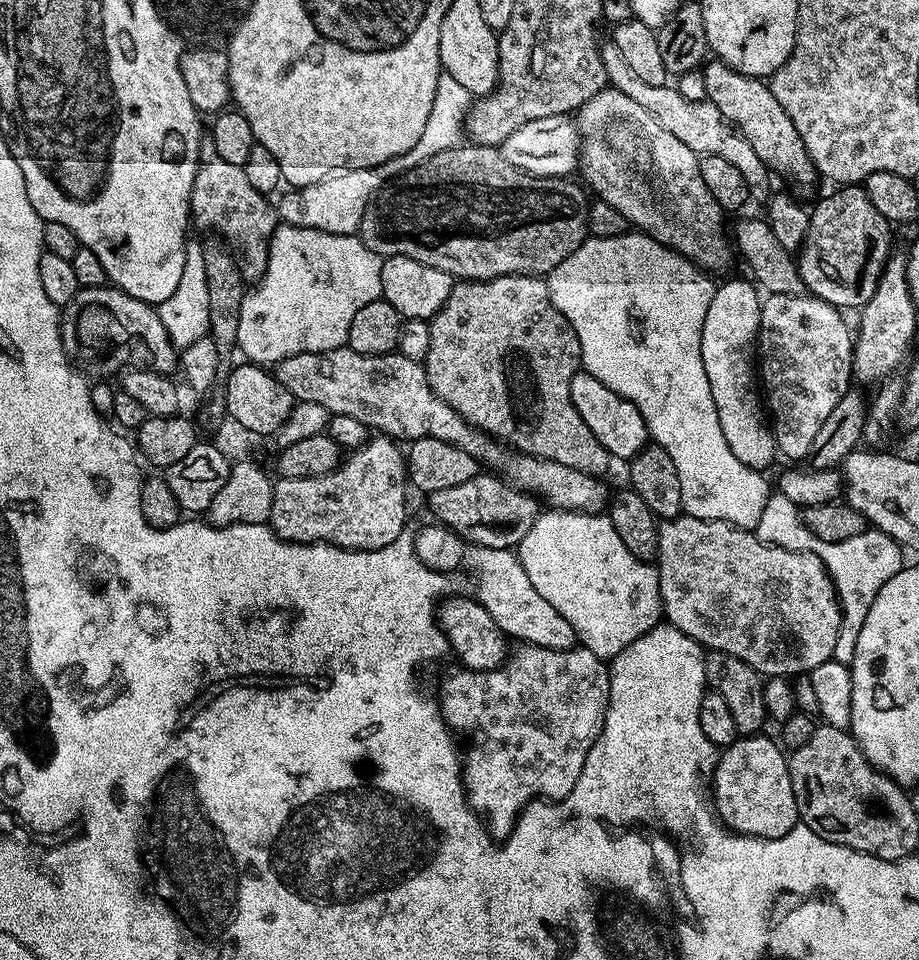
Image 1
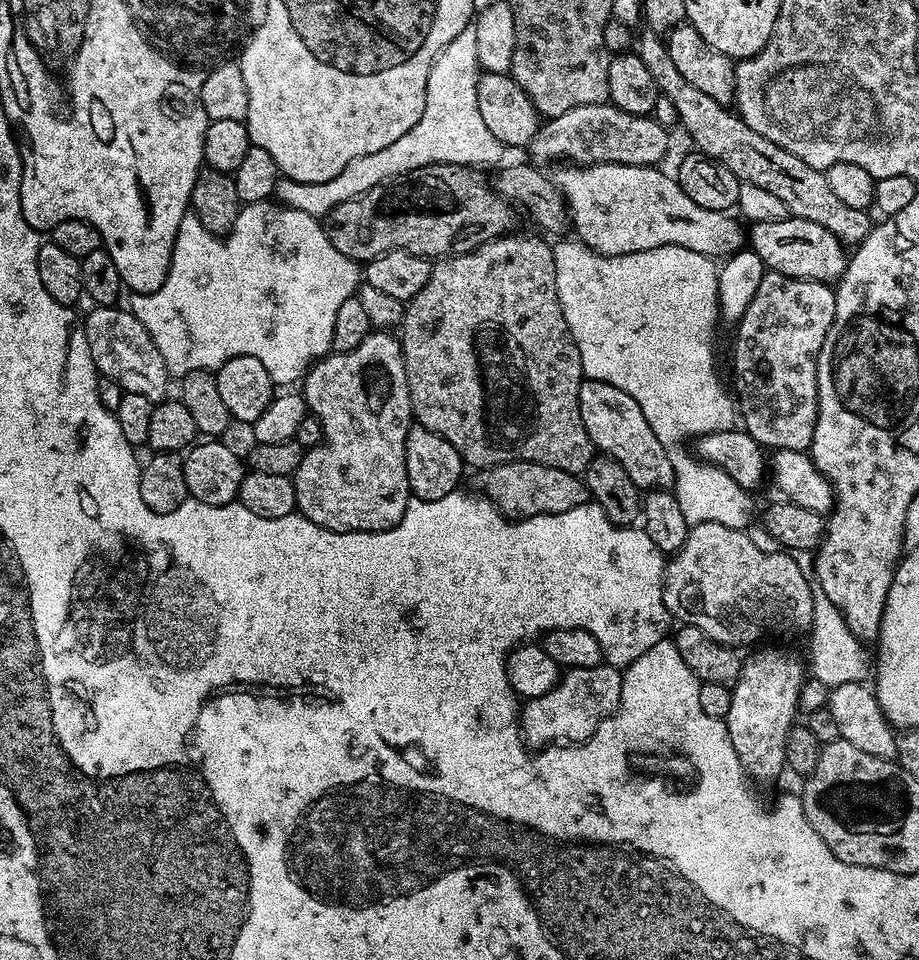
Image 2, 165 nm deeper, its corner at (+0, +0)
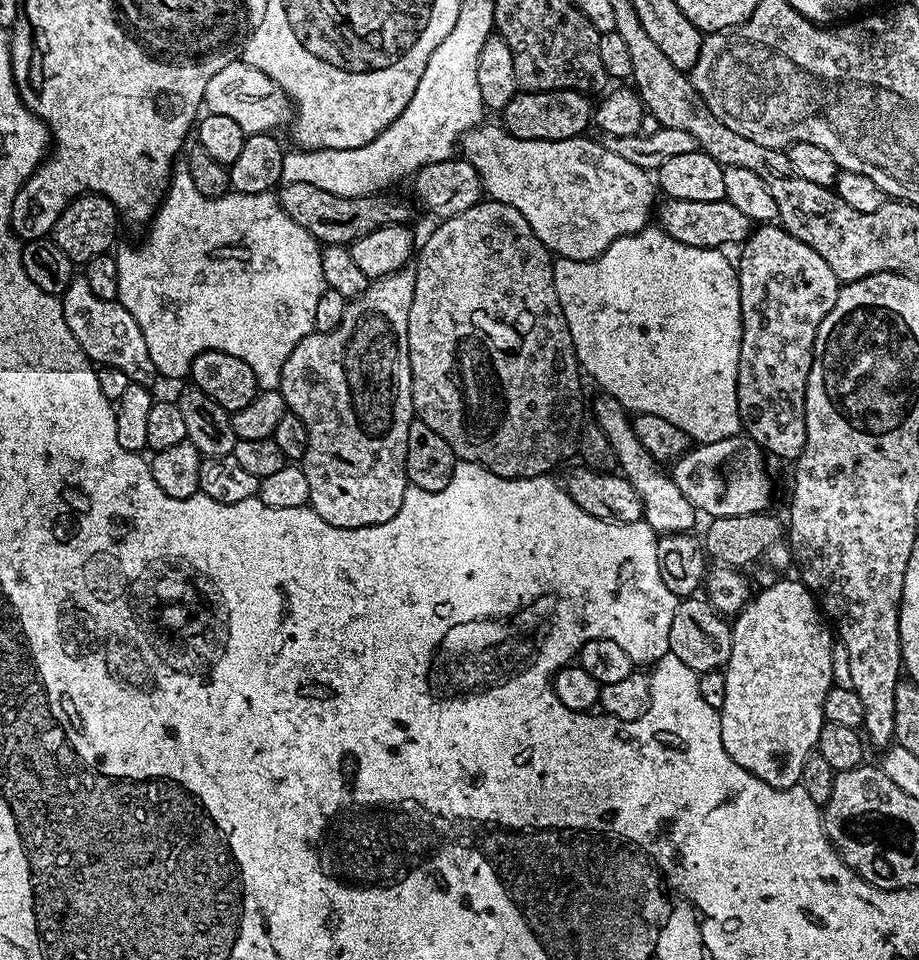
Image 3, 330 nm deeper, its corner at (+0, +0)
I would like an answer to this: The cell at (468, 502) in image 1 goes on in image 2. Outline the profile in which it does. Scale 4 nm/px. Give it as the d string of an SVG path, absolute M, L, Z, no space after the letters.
M511 460L477 471L475 475L476 484L481 488L477 489L495 504L499 512L509 518L566 514L566 510L574 510L590 500L588 487L577 473L558 470L538 462Z

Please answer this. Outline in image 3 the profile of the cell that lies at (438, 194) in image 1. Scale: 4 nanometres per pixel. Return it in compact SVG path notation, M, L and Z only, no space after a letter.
M306 182L284 184L279 189L278 199L282 210L302 226L302 230L310 233L321 245L352 244L370 230L378 230L387 224L408 224L411 221L412 208L404 200L389 194L373 194L358 198L342 198L338 194L326 194L326 190L318 190L314 186L306 186Z

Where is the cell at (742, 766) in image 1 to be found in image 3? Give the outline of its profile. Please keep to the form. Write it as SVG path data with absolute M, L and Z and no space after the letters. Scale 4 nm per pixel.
M798 578L792 580L780 580L777 584L772 584L769 588L764 588L760 593L753 595L745 604L742 611L735 613L731 621L732 645L730 646L730 658L723 669L726 680L725 704L719 710L720 725L722 726L722 746L742 770L754 774L762 782L766 782L775 788L795 788L800 783L802 766L806 766L806 758L813 755L818 734L822 726L826 723L822 714L822 702L826 702L826 694L832 688L832 645L834 643L833 633L822 615L822 609L816 603L816 598L812 591L805 586Z

